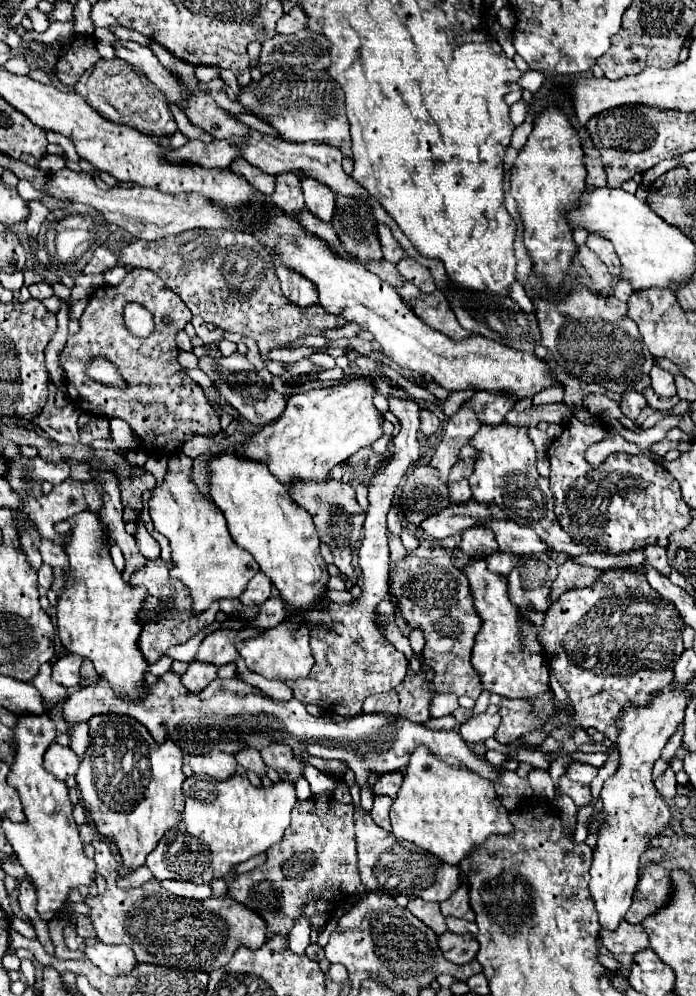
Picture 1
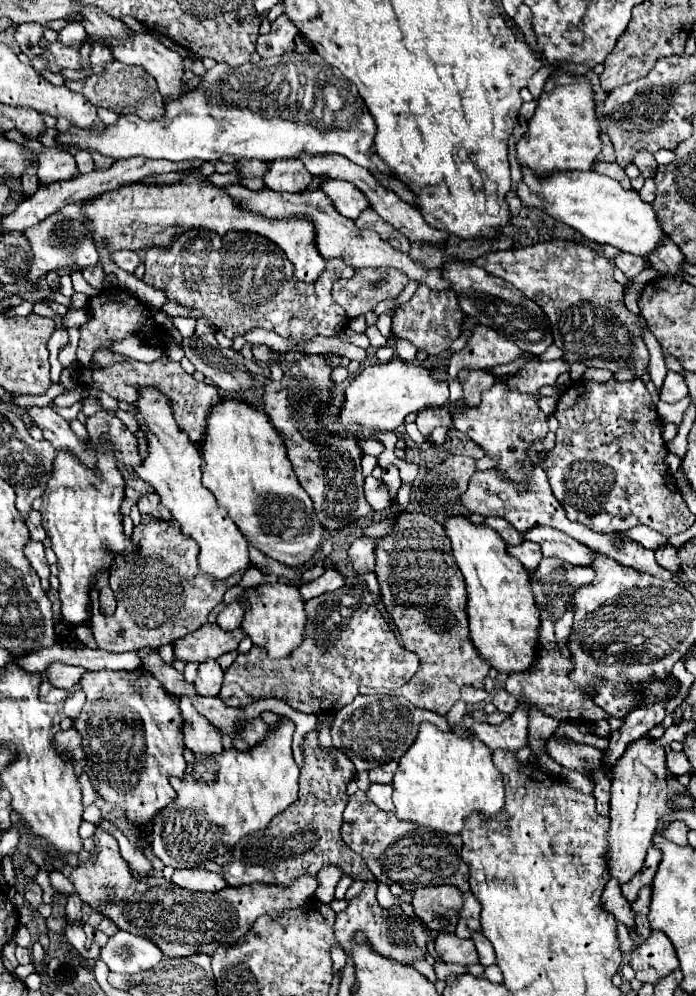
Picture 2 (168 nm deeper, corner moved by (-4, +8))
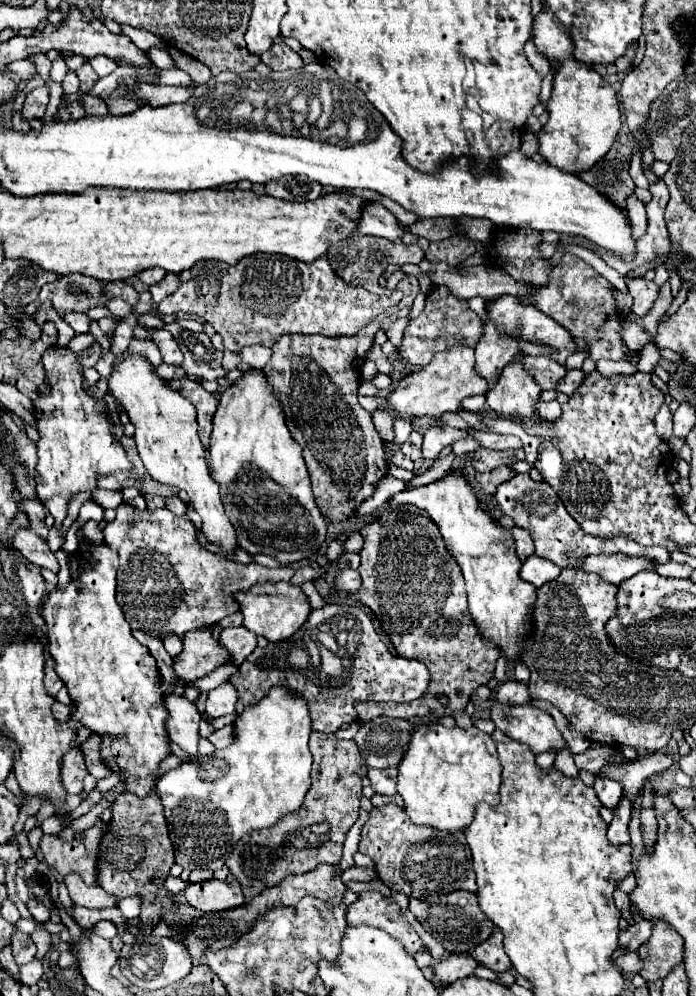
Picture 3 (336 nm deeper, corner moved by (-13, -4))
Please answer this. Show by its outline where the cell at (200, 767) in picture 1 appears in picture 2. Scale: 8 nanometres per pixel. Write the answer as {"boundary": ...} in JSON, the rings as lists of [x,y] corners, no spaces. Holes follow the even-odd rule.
{"boundary":[[[188,696],[178,698],[178,710],[182,716],[184,746],[194,754],[216,754],[222,752],[222,738],[216,728],[196,712]]]}

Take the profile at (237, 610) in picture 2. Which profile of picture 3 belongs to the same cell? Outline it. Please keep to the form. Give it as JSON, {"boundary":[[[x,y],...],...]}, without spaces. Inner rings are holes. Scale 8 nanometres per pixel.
{"boundary":[[[239,626],[239,628],[225,628],[219,636],[219,642],[229,650],[231,658],[233,658],[233,664],[241,664],[257,646],[257,636]]]}

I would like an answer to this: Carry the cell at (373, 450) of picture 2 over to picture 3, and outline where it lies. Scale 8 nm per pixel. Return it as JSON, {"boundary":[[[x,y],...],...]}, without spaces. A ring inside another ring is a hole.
{"boundary":[[[411,436],[403,446],[401,446],[401,452],[411,458],[413,462],[417,462],[421,458],[421,440],[419,436]]]}

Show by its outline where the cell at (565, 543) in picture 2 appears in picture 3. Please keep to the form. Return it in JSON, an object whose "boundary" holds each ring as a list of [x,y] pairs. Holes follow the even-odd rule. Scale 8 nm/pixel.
{"boundary":[[[601,554],[601,556],[587,556],[587,560],[583,560],[583,564],[579,568],[585,572],[595,572],[603,580],[609,580],[611,584],[619,584],[619,582],[631,578],[633,574],[637,574],[641,570],[655,568],[655,564],[649,562],[647,558]]]}

